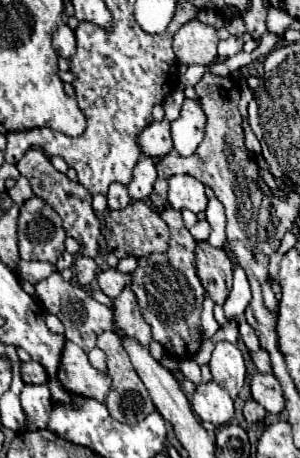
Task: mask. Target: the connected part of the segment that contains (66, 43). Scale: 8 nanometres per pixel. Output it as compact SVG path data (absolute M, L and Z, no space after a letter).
M66 24L58 26L58 30L52 36L52 46L54 46L54 50L56 50L58 56L70 60L76 54L76 38L74 38L74 32Z

